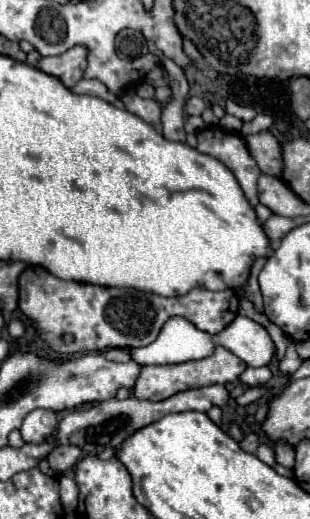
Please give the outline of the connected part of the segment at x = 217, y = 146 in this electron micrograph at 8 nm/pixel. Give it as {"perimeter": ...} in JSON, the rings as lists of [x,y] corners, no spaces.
{"perimeter":[[[201,130],[197,134],[197,138],[199,138],[197,150],[221,160],[235,174],[235,178],[241,184],[251,206],[257,206],[259,204],[259,200],[257,200],[257,178],[259,178],[261,170],[255,164],[255,160],[249,156],[245,142],[239,138],[239,134]]]}

